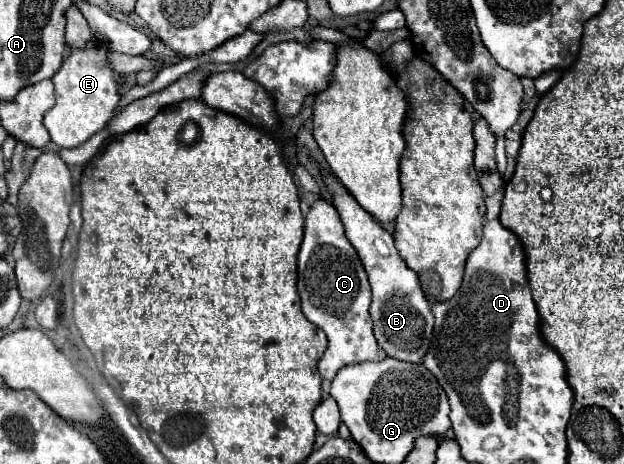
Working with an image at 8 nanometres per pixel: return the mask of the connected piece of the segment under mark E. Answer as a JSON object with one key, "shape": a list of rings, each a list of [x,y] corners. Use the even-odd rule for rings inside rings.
{"shape":[[[92,37],[86,47],[72,51],[64,59],[60,71],[52,77],[52,83],[56,105],[46,113],[44,127],[58,147],[78,147],[90,135],[104,129],[120,101],[116,71],[108,59],[108,47],[96,37]]]}

